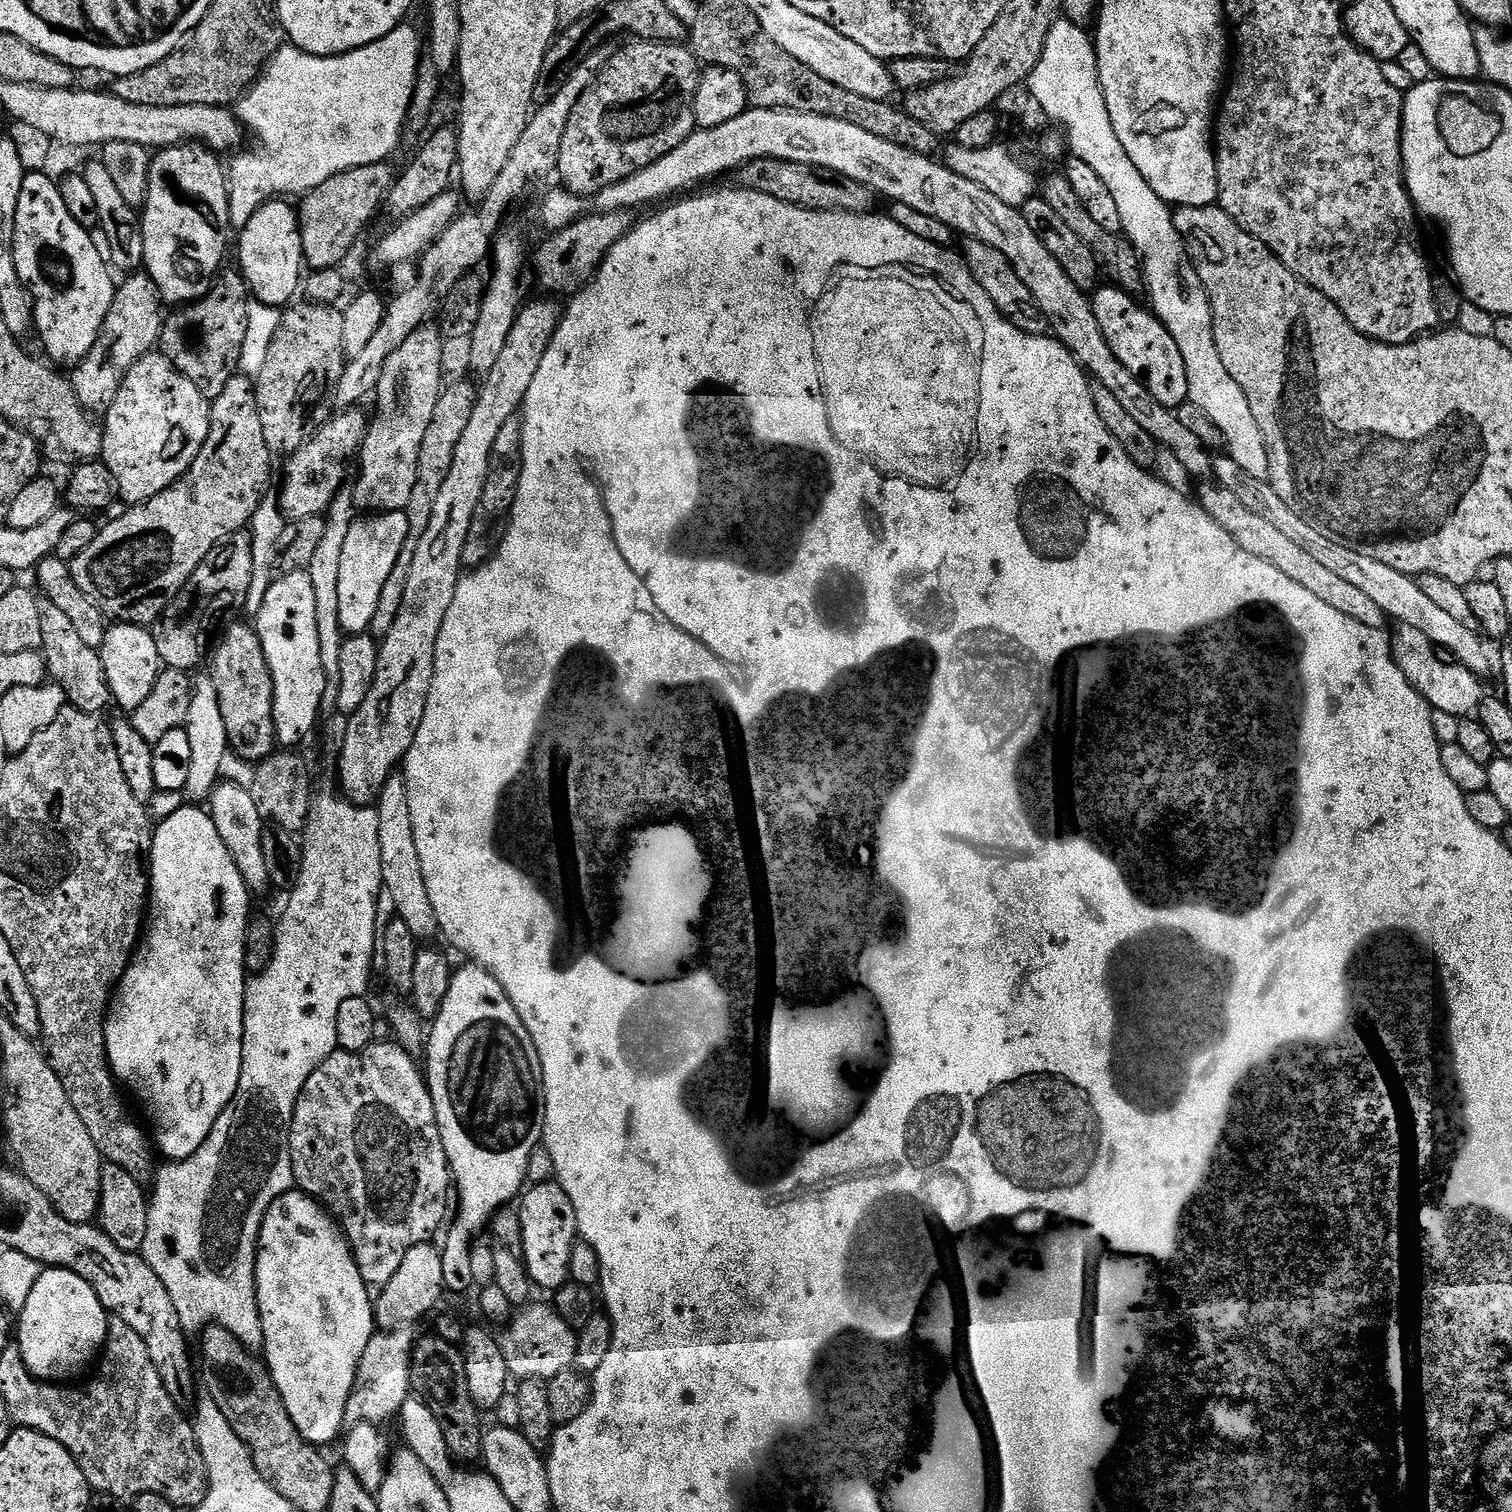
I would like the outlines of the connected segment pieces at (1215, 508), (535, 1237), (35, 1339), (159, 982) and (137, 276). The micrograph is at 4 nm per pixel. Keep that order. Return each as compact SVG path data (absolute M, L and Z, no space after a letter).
M1209 482L1200 488L1198 503L1205 512L1246 554L1254 554L1254 558L1262 558L1266 566L1274 566L1274 570L1286 574L1290 582L1298 582L1309 594L1315 594L1326 606L1338 610L1338 614L1346 614L1346 618L1354 618L1354 622L1362 622L1362 626L1383 629L1386 617L1376 603L1371 601L1362 590L1357 590L1350 582L1335 576L1331 570L1324 568L1307 552L1296 545L1289 537L1283 536L1266 518L1253 514L1249 508L1242 506L1240 499L1222 485Z
M555 1182L533 1184L519 1197L518 1207L524 1243L522 1259L524 1267L528 1269L528 1276L537 1289L561 1288L563 1284L569 1283L570 1250L578 1239L576 1215L570 1198Z
M45 1267L34 1282L34 1290L30 1290L30 1298L26 1298L26 1306L18 1313L18 1347L28 1373L41 1382L75 1381L72 1379L101 1355L108 1341L109 1319L86 1278L78 1278L65 1268Z
M183 806L176 813L155 825L150 853L150 908L151 911L152 908L156 911L156 916L147 917L142 939L139 941L128 968L124 971L124 976L116 986L116 991L104 1017L104 1049L108 1052L108 1067L112 1069L113 1077L125 1089L128 1087L148 1107L149 1114L156 1119L154 1144L159 1155L161 1152L165 1156L163 1159L168 1162L190 1158L200 1149L202 1142L206 1142L214 1122L218 1122L222 1110L234 1098L242 1070L244 989L246 987L244 939L250 919L250 913L248 913L250 893L242 874L238 874L238 868L234 866L234 858L230 858L230 850L226 850L222 838L218 838L218 830L214 826L211 815L205 809L203 812L200 808L203 807Z
M137 271L119 281L116 297L110 306L110 314L106 314L106 322L94 346L88 351L86 358L70 372L74 394L86 410L100 407L103 409L111 404L130 366L134 366L138 358L157 347L162 323L160 308L162 309L160 294L156 291L155 282L148 277L147 271Z

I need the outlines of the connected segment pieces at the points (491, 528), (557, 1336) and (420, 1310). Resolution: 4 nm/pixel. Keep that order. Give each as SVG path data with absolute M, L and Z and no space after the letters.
M513 418L498 430L498 438L494 442L494 450L490 458L490 470L486 474L486 482L482 486L482 498L478 498L478 506L474 510L474 518L470 530L466 534L466 542L462 550L461 565L465 569L475 570L491 560L492 553L500 546L505 532L510 528L510 513L516 497L516 487L520 481L520 467L524 461L522 442L524 433L519 419Z
M529 1302L513 1315L510 1323L499 1333L500 1349L504 1352L509 1377L517 1381L549 1381L569 1371L576 1363L577 1329L572 1328L551 1303Z
M435 1243L419 1244L410 1249L406 1258L402 1258L402 1266L398 1266L398 1274L390 1278L386 1290L374 1301L374 1324L377 1329L391 1330L394 1328L408 1328L415 1320L420 1320L440 1300L440 1295L445 1295L444 1279L442 1278L441 1249L435 1248Z

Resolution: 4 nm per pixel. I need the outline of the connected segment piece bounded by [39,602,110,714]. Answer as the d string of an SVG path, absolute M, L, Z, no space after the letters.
M47 602L40 604L40 621L42 622L42 642L39 651L48 666L51 683L64 692L65 701L80 712L103 713L103 708L110 704L108 679L100 661L100 653L95 648L82 642L78 630L70 623L70 618L58 610L58 606Z

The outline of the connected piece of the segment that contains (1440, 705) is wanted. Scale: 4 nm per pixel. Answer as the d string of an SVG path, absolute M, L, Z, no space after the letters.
M1405 624L1399 625L1395 630L1397 632L1391 633L1390 636L1392 656L1410 682L1410 686L1414 686L1418 694L1422 694L1422 698L1433 710L1461 718L1471 717L1479 709L1480 702L1486 695L1485 685L1480 677L1462 665L1445 659L1438 651L1437 645L1432 644L1430 638L1426 638L1426 634L1422 634L1422 630L1414 630L1414 626Z

